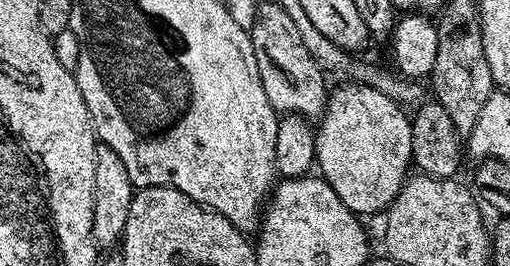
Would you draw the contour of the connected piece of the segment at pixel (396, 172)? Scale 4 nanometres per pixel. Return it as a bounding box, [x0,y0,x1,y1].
[315,83,412,215]

